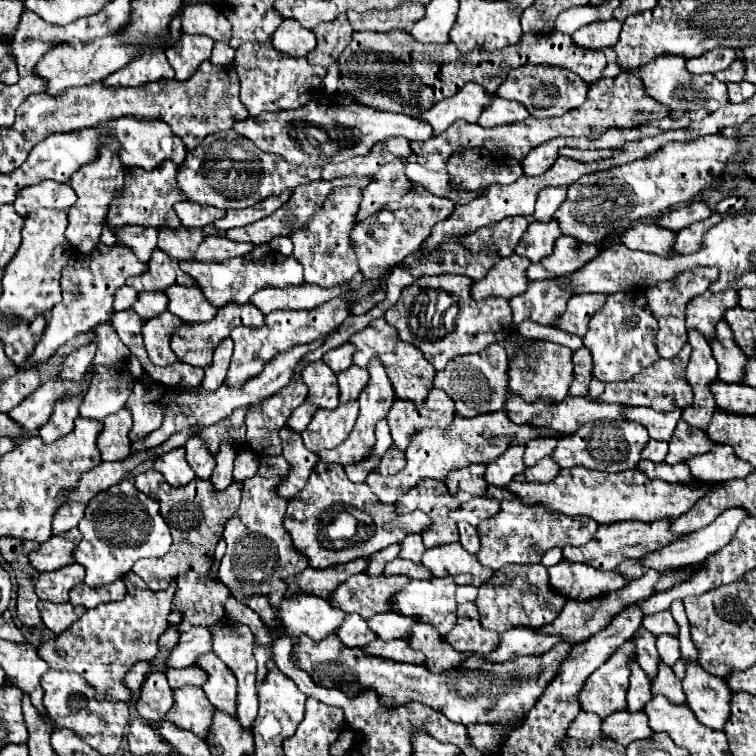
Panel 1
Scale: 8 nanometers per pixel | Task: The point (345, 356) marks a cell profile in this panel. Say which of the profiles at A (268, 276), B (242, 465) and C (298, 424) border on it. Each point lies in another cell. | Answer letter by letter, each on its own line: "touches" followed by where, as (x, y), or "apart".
A: apart
B: apart
C: apart

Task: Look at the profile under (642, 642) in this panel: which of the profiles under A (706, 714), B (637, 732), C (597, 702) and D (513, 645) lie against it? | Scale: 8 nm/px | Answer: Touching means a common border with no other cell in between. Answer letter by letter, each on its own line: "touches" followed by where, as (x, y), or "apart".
A: apart
B: apart
C: touches (634, 647)
D: apart

